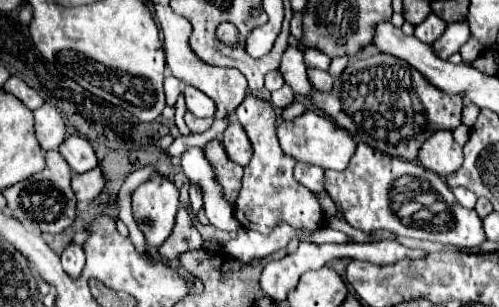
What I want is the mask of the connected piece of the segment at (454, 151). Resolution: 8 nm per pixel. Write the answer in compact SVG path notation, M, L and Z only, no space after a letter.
M439 130L421 146L419 162L423 168L435 172L441 178L447 178L461 168L463 150L453 140L453 134L449 130Z

